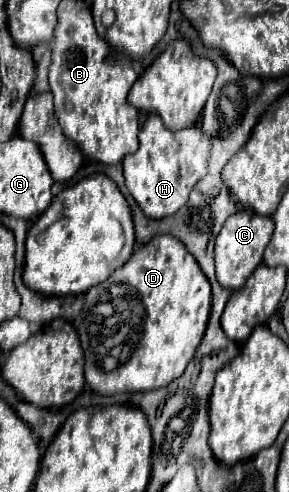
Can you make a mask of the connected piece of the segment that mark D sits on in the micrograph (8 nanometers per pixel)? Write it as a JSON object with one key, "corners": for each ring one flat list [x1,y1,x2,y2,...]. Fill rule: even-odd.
{"corners":[[154,236,154,240,138,248,108,280,86,292,86,302,76,330,84,348,88,386,98,394,110,396,118,392,156,390,180,378,204,336,210,304,210,282,200,270,196,258,184,248,184,244,180,244,180,240,172,236]]}

